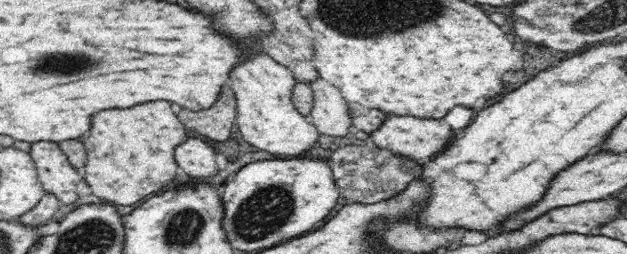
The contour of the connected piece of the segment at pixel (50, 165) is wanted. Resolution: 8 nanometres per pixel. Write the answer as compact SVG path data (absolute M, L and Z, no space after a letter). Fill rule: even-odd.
M35 142L29 153L45 192L55 195L63 205L75 202L79 196L77 184L83 179L82 171L69 163L59 144Z

